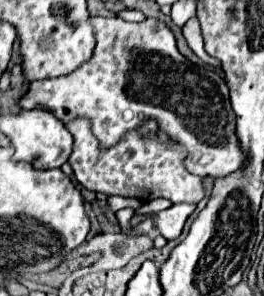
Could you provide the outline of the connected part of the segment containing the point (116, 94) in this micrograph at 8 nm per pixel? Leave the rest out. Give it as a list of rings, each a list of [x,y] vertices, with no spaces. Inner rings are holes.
[[[91,18],[97,46],[89,62],[75,70],[69,76],[37,80],[29,84],[27,94],[19,100],[19,108],[33,110],[43,108],[55,114],[61,122],[69,122],[77,116],[91,118],[93,134],[99,138],[101,146],[113,146],[121,140],[121,136],[129,130],[139,128],[145,120],[157,118],[159,120],[159,138],[175,138],[187,150],[189,156],[185,166],[195,176],[209,176],[209,178],[225,178],[227,174],[237,172],[245,164],[245,154],[241,152],[239,138],[235,134],[235,112],[229,102],[229,88],[223,78],[217,78],[213,70],[199,68],[191,64],[175,46],[173,32],[159,20],[147,18],[141,24],[125,22],[121,18]]]

